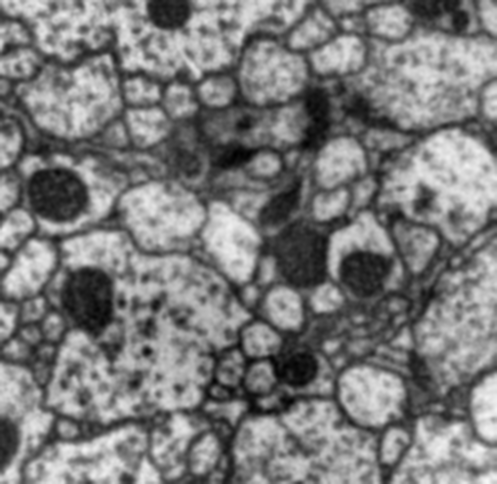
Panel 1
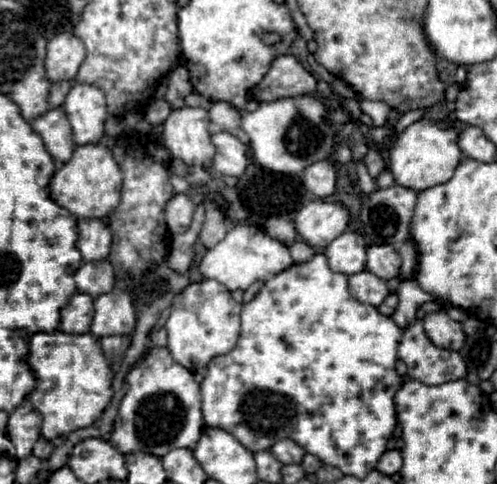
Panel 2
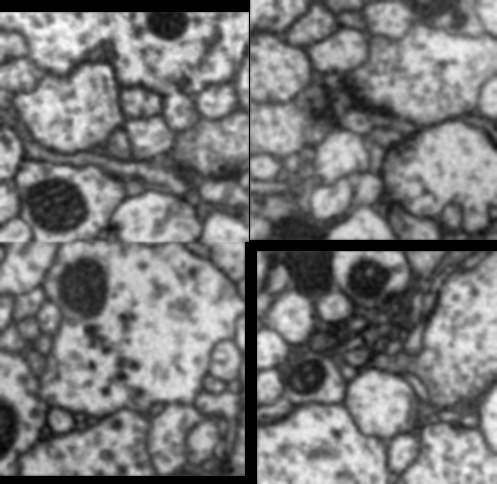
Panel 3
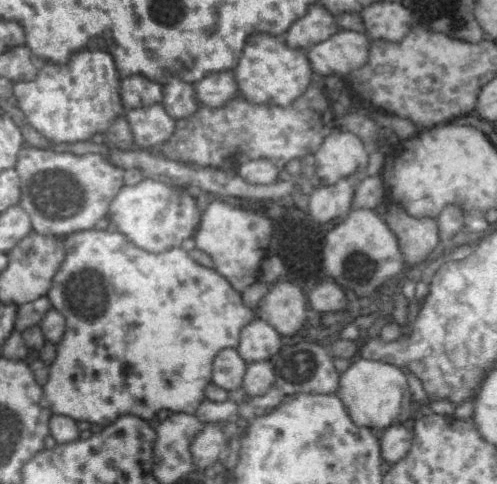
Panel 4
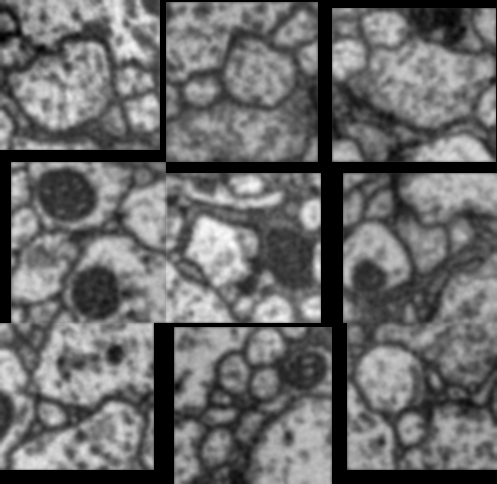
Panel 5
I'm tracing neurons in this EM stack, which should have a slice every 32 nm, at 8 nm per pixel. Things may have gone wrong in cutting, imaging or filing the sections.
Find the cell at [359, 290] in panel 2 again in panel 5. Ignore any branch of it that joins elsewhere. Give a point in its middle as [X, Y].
[235, 374]

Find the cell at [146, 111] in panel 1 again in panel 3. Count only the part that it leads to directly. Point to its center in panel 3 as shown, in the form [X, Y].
[152, 137]

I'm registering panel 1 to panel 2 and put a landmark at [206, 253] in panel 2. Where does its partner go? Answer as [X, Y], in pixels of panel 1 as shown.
[228, 203]

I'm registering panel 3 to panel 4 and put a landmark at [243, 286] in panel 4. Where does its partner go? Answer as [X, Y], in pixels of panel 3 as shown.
[239, 278]

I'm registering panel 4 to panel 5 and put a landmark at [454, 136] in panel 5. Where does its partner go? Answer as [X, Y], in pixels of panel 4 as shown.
[456, 129]

